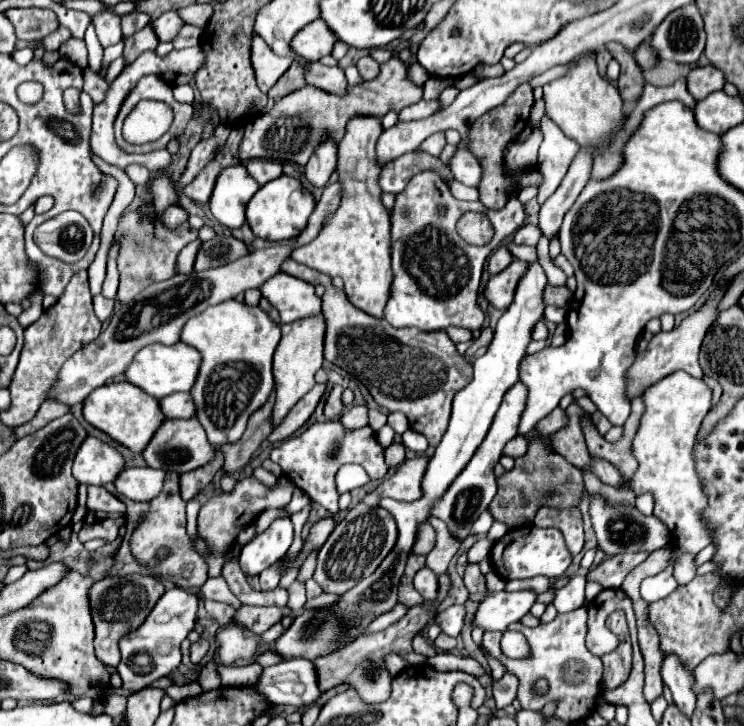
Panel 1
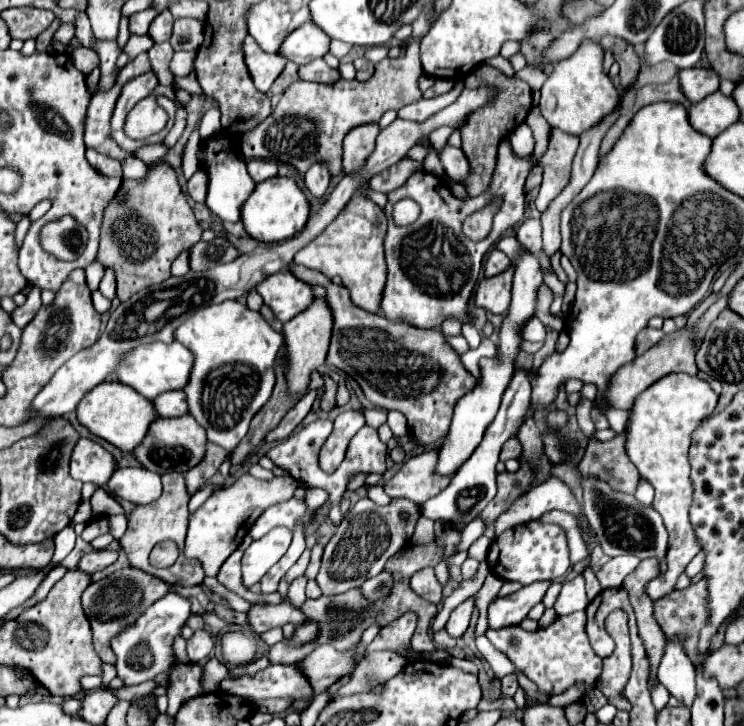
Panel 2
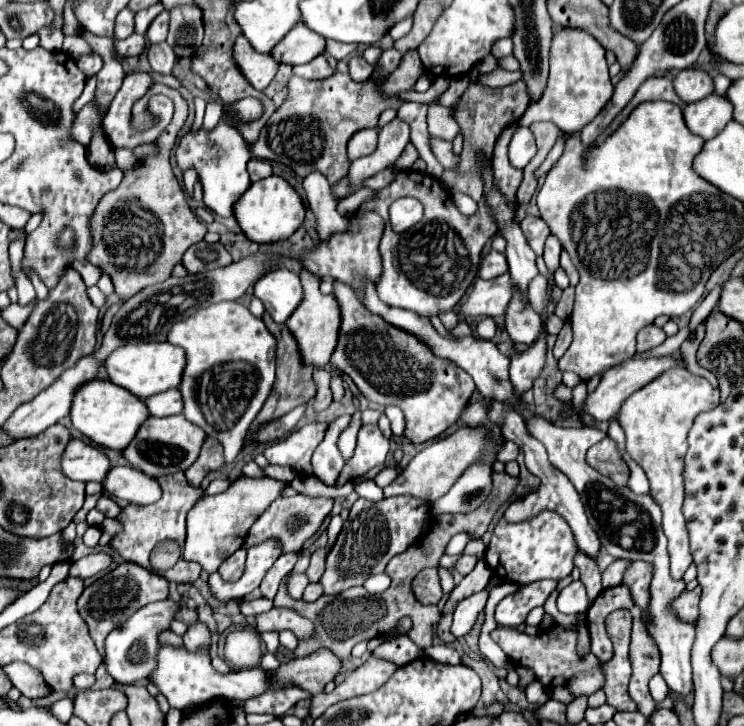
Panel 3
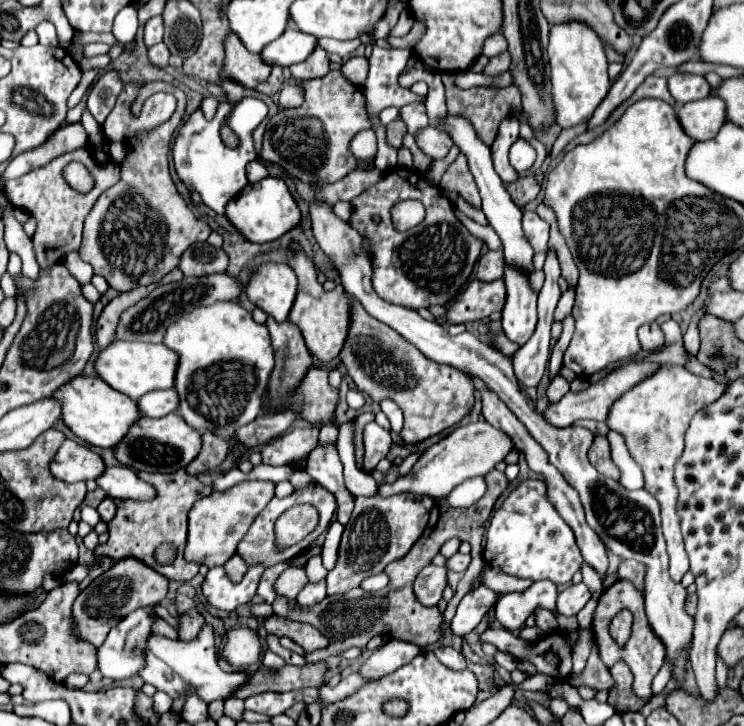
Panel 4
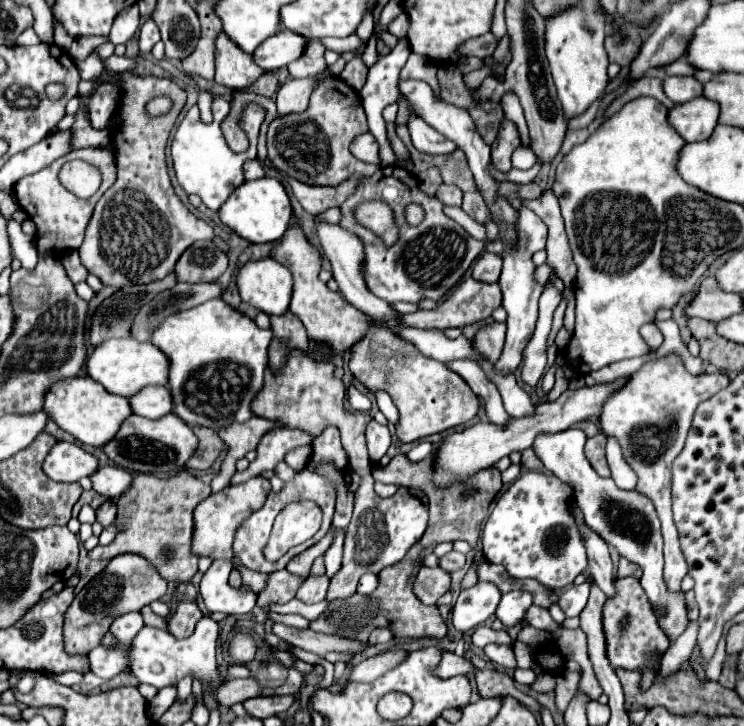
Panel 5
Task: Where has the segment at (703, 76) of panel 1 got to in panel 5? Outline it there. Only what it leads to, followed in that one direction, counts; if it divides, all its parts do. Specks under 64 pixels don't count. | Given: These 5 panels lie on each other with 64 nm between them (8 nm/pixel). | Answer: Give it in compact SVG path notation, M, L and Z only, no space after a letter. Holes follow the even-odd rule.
M666 76L664 92L672 102L684 104L694 98L700 98L704 92L704 84L698 82L694 76Z

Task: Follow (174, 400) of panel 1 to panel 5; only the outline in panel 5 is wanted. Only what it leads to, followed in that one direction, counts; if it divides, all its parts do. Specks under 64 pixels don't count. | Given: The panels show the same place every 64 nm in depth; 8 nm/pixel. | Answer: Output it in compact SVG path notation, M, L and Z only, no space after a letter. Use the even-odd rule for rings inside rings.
M166 386L144 388L144 392L138 392L130 398L132 412L144 418L162 418L172 412L172 404L172 394Z

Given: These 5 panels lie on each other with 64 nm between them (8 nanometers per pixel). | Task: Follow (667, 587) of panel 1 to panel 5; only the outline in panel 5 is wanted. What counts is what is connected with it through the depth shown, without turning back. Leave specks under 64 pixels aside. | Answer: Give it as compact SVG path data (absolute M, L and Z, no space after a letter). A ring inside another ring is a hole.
M668 356L650 364L644 364L632 374L628 384L604 402L600 426L606 436L616 436L624 448L624 458L638 474L638 492L644 492L654 504L662 522L664 536L664 578L668 588L680 590L680 582L688 572L678 530L672 518L672 462L682 452L686 432L692 424L692 416L700 402L712 398L728 386L728 376L722 372L714 374L690 374L676 356Z

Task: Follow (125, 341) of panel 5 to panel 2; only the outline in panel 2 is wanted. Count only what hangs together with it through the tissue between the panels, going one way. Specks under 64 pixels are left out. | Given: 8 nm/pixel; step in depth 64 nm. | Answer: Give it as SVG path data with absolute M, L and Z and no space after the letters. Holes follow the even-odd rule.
M152 342L152 344L140 346L140 348L136 348L136 352L130 352L128 356L124 356L116 374L118 374L120 382L132 386L142 396L154 400L156 396L160 396L164 392L182 390L190 380L192 366L194 366L194 354L180 342L172 342L172 344Z

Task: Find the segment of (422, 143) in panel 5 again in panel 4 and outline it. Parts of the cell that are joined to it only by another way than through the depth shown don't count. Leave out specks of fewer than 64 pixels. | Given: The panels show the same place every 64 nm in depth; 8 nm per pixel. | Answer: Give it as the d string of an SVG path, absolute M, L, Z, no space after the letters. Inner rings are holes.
M424 128L418 132L416 136L416 144L420 146L420 150L424 154L428 154L432 160L442 160L446 158L446 154L450 152L450 146L452 146L452 140L448 134L442 134L434 128Z

